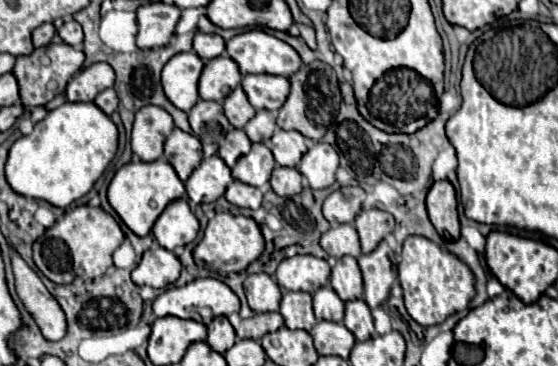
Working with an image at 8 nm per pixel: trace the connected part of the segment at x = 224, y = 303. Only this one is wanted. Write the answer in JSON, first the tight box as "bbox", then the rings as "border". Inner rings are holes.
{"bbox":[154,278,240,324],"border":[[[198,278],[188,282],[182,288],[168,288],[154,300],[154,314],[156,316],[176,316],[176,318],[190,318],[196,322],[208,324],[216,316],[230,316],[232,312],[240,310],[238,296],[220,280],[214,278]]]}

